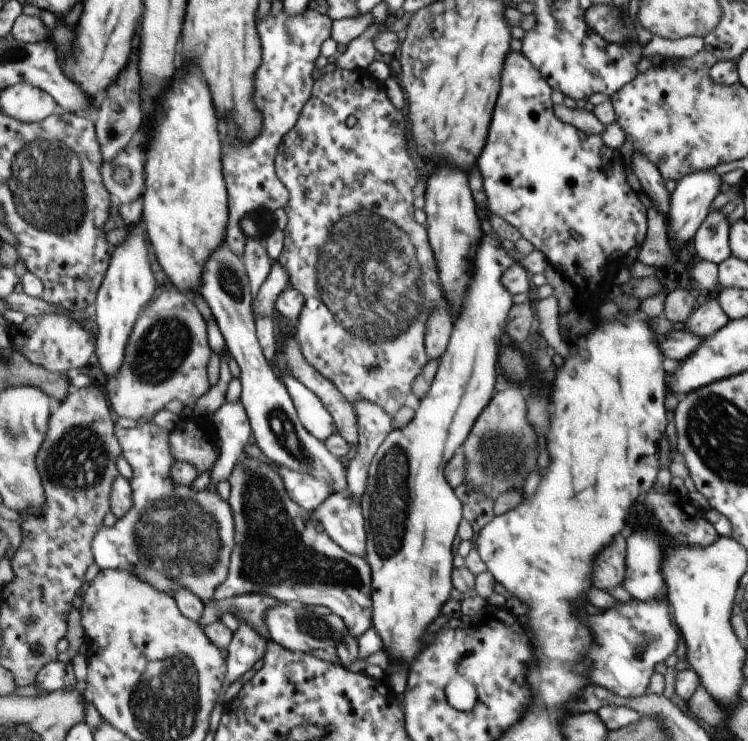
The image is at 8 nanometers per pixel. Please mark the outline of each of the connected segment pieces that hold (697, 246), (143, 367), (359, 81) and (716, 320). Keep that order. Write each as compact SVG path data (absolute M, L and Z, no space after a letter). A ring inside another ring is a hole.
M722 211L708 213L693 238L691 249L702 260L717 265L732 255L729 245L729 222Z
M178 289L156 294L135 323L136 334L132 334L132 346L128 346L128 362L124 362L118 380L112 376L106 384L117 416L141 423L176 398L192 407L211 387L206 368L213 350L208 344L207 322L191 295Z
M367 68L353 70L336 69L330 73L320 75L314 81L312 92L308 102L304 104L300 118L296 126L284 136L280 150L276 154L274 166L276 166L276 176L280 178L282 184L288 188L290 200L284 209L288 216L288 223L284 228L284 250L280 258L276 261L282 264L282 268L290 276L290 287L300 291L304 296L304 308L300 312L300 318L295 325L295 338L300 344L300 350L306 358L306 362L313 366L345 396L352 405L356 400L368 400L384 408L388 414L394 418L398 410L404 406L406 398L412 394L412 385L418 374L422 372L422 366L427 364L426 350L424 344L425 332L425 313L430 316L430 312L436 306L444 306L446 300L442 296L442 286L438 280L438 266L434 260L434 252L428 244L428 231L424 226L418 224L415 219L415 208L413 204L414 192L412 188L418 180L418 169L412 154L408 152L408 142L410 141L409 119L406 111L397 109L388 98L384 84L373 77ZM408 240L412 240L416 248L418 260L414 260L414 248ZM420 268L424 274L424 286L426 290L422 292L422 285L418 284L420 278ZM393 389L397 389L397 394L391 394Z
M711 295L700 300L692 314L688 316L684 331L702 340L718 332L720 328L728 324L728 321L726 312L722 310L716 297Z

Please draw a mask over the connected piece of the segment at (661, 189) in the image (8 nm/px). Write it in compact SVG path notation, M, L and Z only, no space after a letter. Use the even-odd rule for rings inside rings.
M636 152L632 154L633 172L636 178L640 180L644 192L648 194L648 198L652 200L652 204L656 206L656 210L660 210L660 214L668 215L668 208L670 208L671 194L664 185L665 179L656 164L650 162L650 158L646 158L644 154Z

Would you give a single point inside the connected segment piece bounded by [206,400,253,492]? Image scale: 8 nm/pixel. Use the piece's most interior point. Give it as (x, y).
(231, 423)

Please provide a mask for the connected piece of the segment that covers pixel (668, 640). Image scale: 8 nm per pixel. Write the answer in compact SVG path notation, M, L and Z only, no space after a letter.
M632 598L630 604L618 604L612 610L590 616L588 626L596 642L584 660L588 678L620 698L646 695L655 666L678 650L679 630L669 618L669 605L658 598L652 602Z

